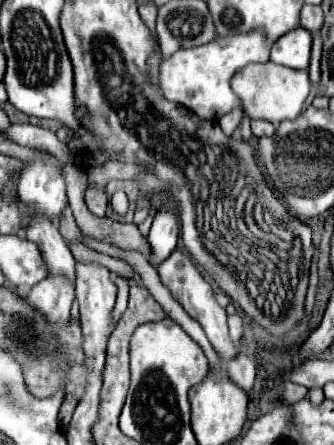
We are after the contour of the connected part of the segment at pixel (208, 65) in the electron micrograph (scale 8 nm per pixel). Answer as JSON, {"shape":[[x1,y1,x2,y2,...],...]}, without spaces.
{"shape":[[263,28,221,36,209,44,201,44,187,50,177,50,177,54,169,56,161,64,161,88,167,100,177,102,191,112,195,112,203,120,219,120,223,114,233,108,241,108,239,96,231,90,231,78,235,72,253,62,269,60,271,44]]}

